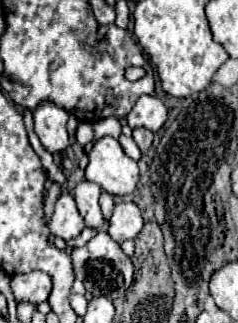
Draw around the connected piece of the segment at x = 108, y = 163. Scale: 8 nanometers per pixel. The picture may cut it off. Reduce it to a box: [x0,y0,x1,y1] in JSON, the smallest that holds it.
[85,137,139,195]

